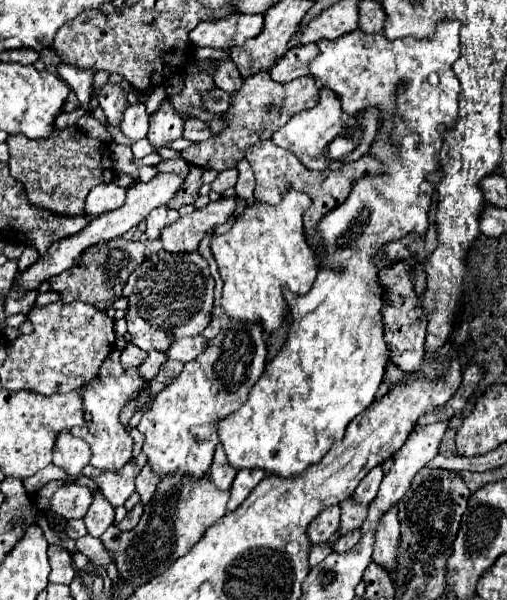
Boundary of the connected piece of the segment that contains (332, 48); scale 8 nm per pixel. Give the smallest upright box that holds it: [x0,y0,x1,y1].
[197,20,459,478]

